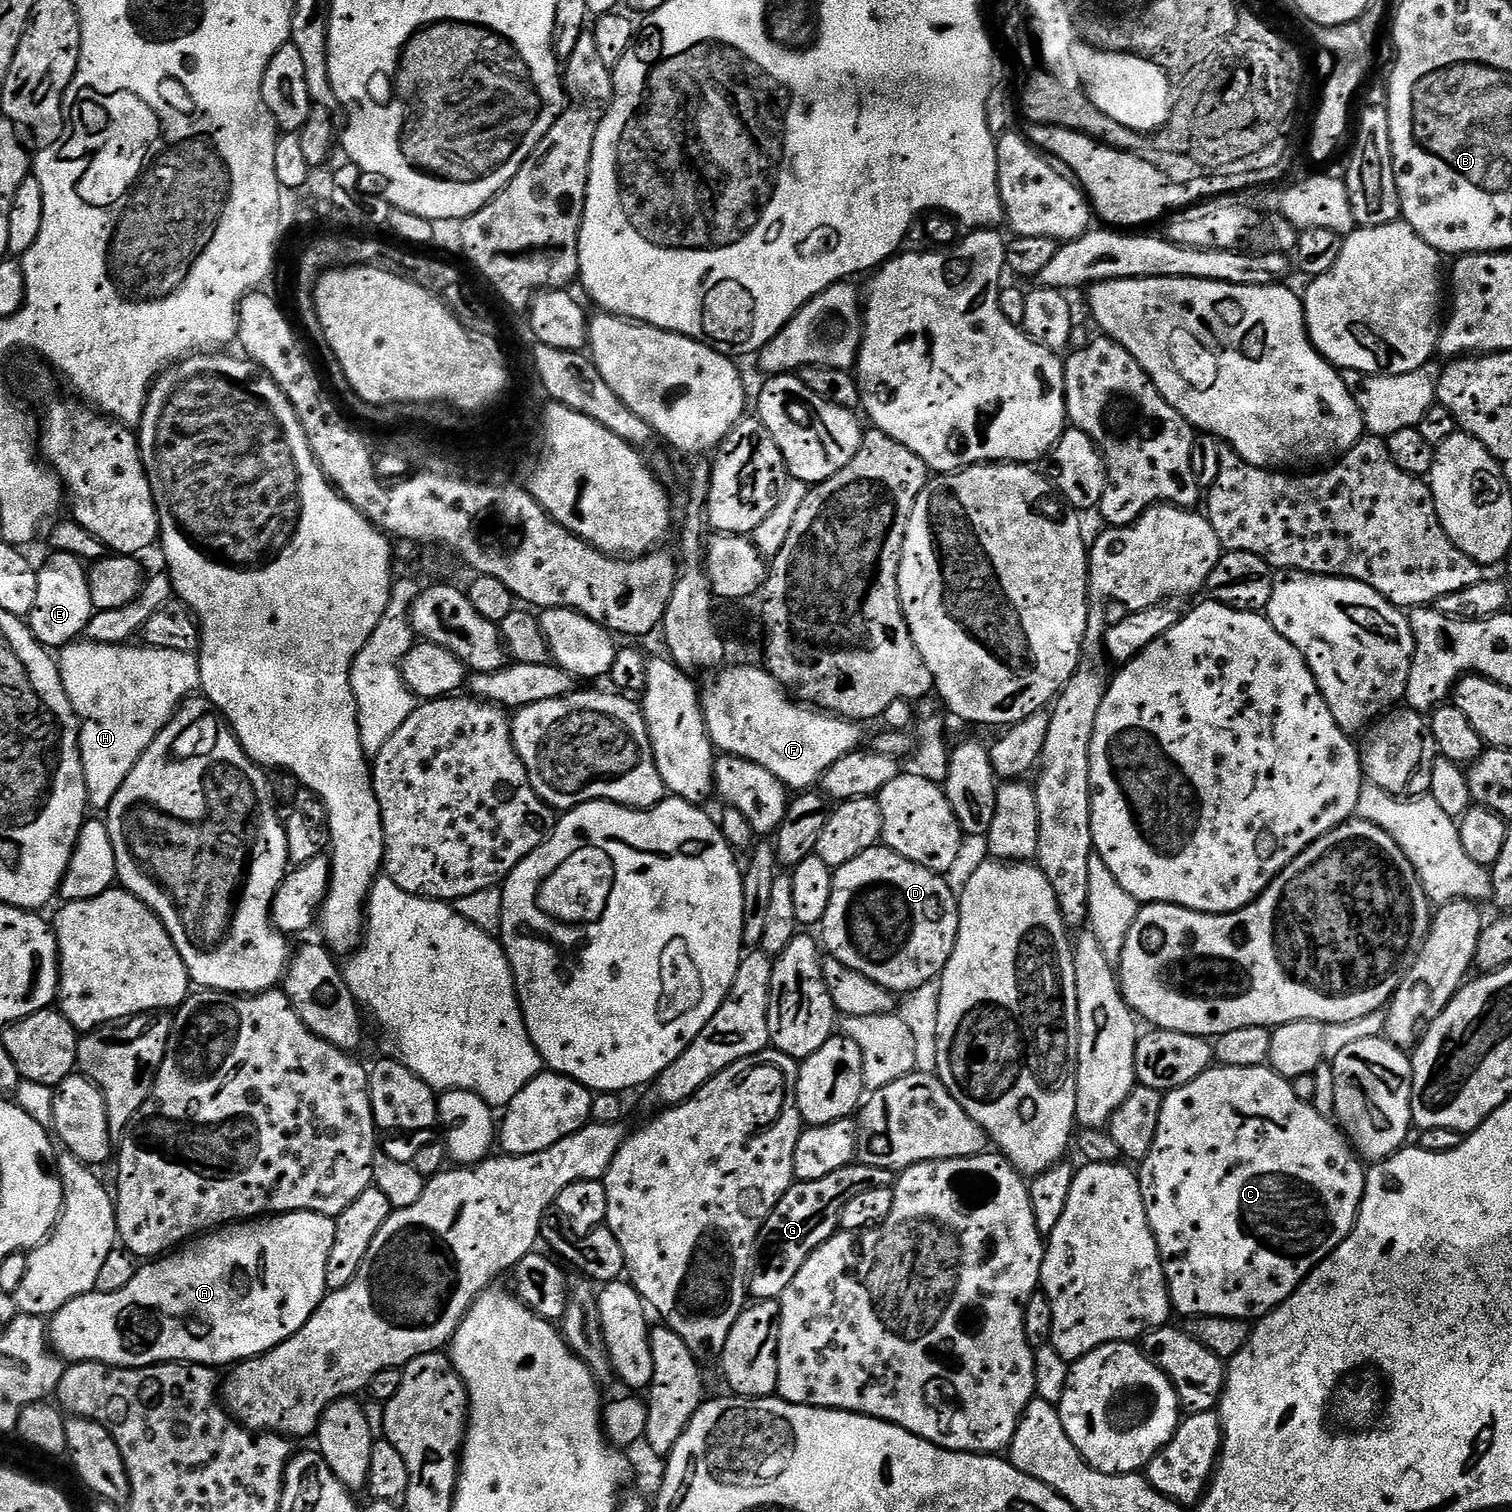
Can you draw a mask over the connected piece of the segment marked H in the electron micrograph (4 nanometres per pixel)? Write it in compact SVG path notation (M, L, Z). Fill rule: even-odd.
M84 638L79 642L67 644L64 648L59 649L58 663L60 666L60 677L62 678L62 686L66 690L66 694L70 698L70 702L74 706L76 716L80 721L80 757L82 758L82 770L86 778L86 786L88 787L88 802L93 809L100 808L106 810L110 806L110 802L114 802L114 794L118 794L118 790L122 790L122 782L126 782L126 778L130 774L130 770L134 770L136 763L142 758L142 754L154 742L154 738L169 724L172 717L176 715L177 708L188 699L189 696L199 693L200 687L200 661L197 653L183 652L182 650L170 650L169 648L149 648L147 646L139 646L135 648L135 643L126 644L95 644L94 641Z

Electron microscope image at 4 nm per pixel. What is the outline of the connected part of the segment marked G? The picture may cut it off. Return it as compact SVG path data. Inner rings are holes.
M853 1162L842 1170L834 1170L834 1174L826 1174L826 1178L793 1183L758 1234L748 1278L749 1293L756 1300L779 1300L786 1286L794 1282L794 1274L802 1270L806 1258L810 1258L812 1252L821 1251L835 1237L832 1235L840 1228L840 1215L848 1199L862 1190L885 1187L889 1183L888 1176L885 1169Z

